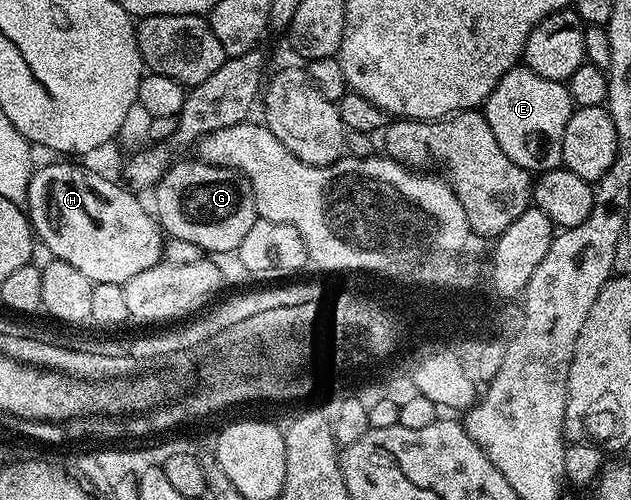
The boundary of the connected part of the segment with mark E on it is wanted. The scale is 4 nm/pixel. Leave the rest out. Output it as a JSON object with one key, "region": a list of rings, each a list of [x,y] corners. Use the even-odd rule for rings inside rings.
{"region":[[[517,65],[510,68],[494,85],[494,93],[484,102],[482,113],[494,129],[494,138],[502,145],[502,153],[529,173],[557,170],[563,164],[562,137],[570,121],[574,104],[567,86],[546,77],[538,77],[529,67]]]}

